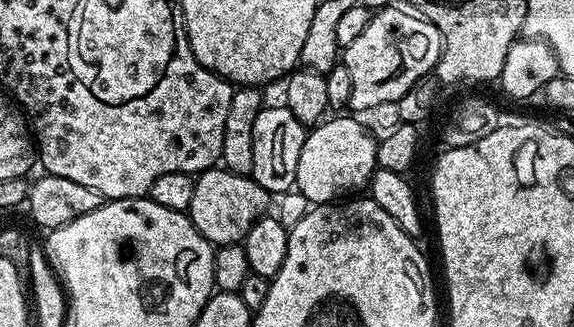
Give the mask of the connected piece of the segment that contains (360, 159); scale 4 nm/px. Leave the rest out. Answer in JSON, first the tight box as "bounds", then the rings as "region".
{"bounds":[295,116,378,204],"region":[[[344,116],[332,117],[321,121],[307,131],[304,143],[302,144],[302,156],[298,156],[295,189],[297,191],[300,190],[301,196],[308,201],[308,204],[327,204],[343,199],[353,192],[363,191],[360,189],[363,186],[365,189],[371,183],[372,173],[378,169],[376,164],[377,139],[375,137],[372,138],[371,132],[362,123],[355,122],[352,118],[340,118]]]}

